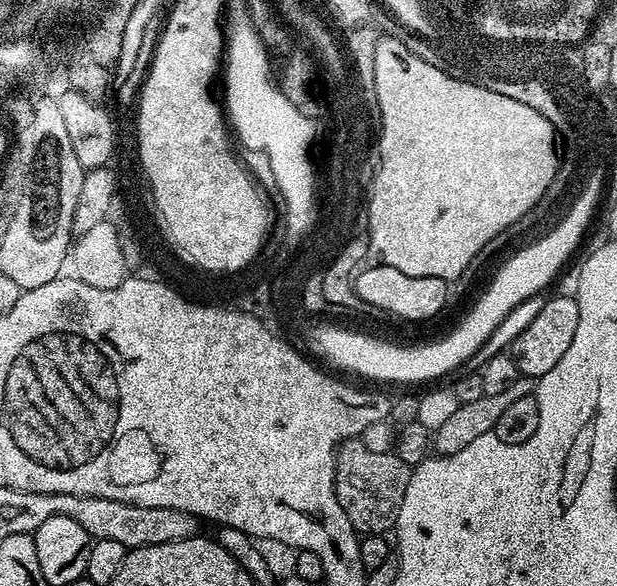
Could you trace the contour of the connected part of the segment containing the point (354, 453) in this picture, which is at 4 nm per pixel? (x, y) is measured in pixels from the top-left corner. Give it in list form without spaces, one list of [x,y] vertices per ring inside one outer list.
[[[360,438],[350,439],[337,449],[335,465],[335,497],[343,505],[343,513],[362,536],[385,535],[396,524],[403,493],[407,493],[410,464],[401,462],[396,453],[372,451]]]

